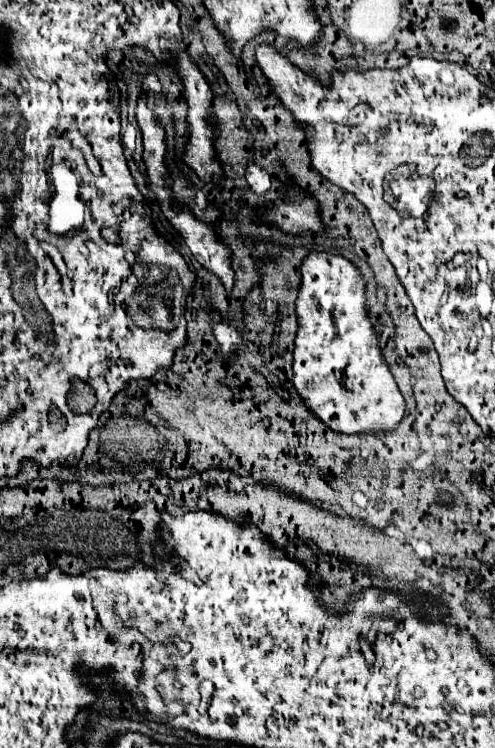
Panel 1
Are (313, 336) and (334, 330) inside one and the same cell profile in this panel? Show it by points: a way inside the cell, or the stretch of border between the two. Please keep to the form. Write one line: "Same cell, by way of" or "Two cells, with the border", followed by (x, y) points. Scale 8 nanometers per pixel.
Same cell, by way of (314, 338), (321, 333)

